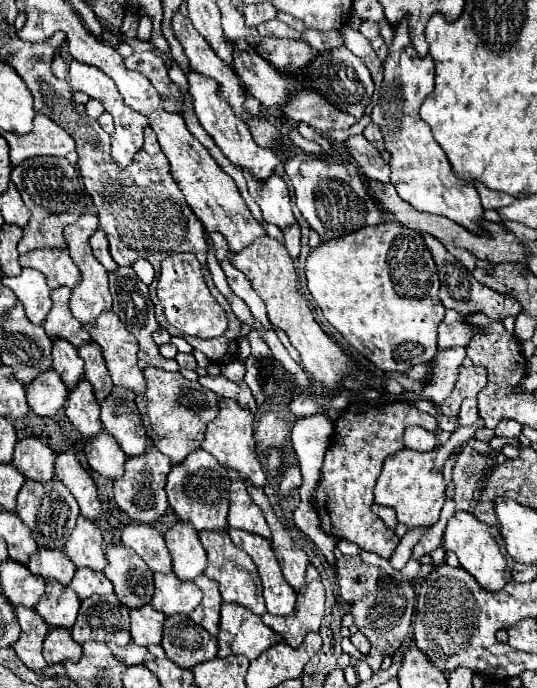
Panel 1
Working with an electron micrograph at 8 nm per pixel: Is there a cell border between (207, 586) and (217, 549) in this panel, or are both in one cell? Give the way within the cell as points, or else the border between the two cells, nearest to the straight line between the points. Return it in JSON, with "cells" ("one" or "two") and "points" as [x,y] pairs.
{"cells":"two","points":[[204,574],[206,575],[206,577],[209,577],[210,579],[213,579],[214,581],[216,581],[216,583],[218,583],[223,602]]}

